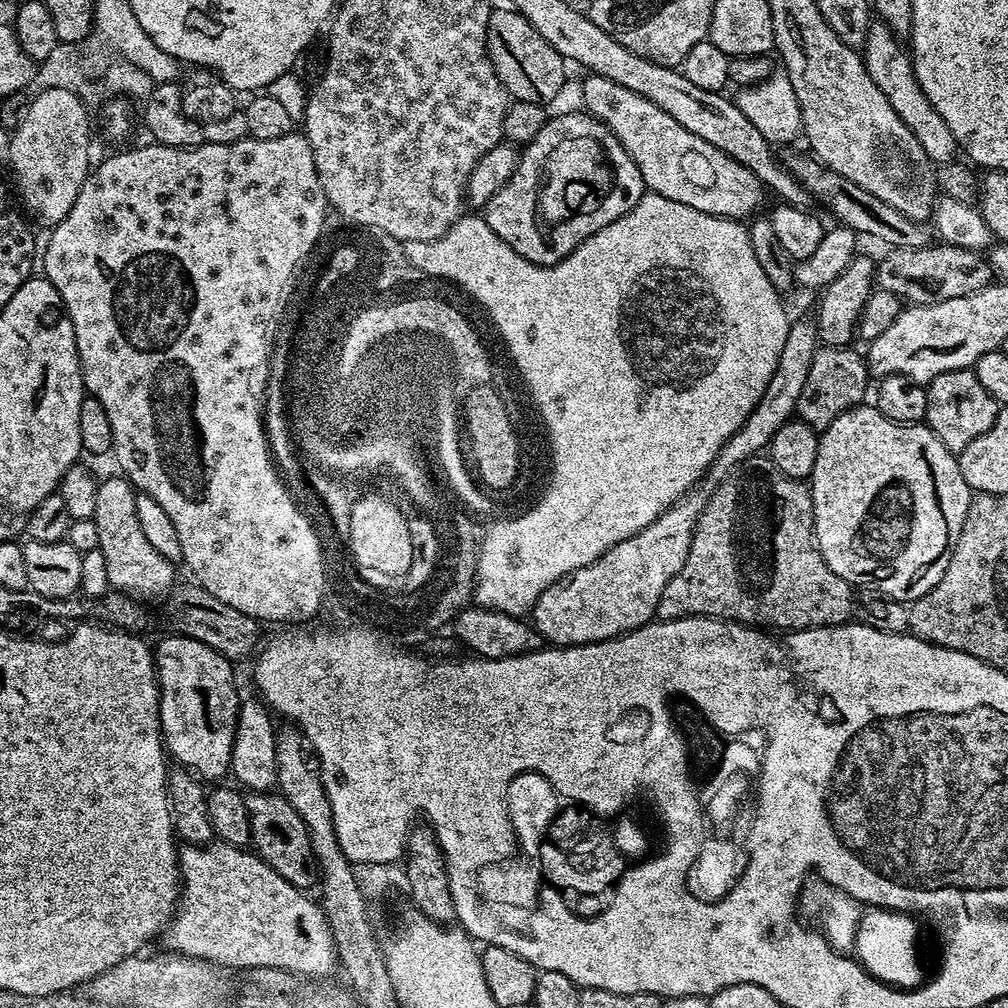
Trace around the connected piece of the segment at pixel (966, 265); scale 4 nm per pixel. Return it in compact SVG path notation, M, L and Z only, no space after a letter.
M943 242L937 243L937 245L937 248L925 246L922 248L892 248L885 251L885 256L879 257L876 266L876 284L878 287L882 290L890 290L895 296L900 297L901 301L907 302L909 305L919 306L946 302L950 298L966 298L966 294L981 292L993 283L992 267L989 266L987 259L979 251L962 249Z

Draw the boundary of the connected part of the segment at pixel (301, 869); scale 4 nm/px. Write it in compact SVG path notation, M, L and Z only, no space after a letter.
M248 792L244 796L244 805L252 831L250 844L256 855L265 860L275 872L282 874L282 878L286 878L286 882L295 888L311 889L311 884L317 883L318 876L315 871L312 873L314 859L311 838L306 822L299 817L298 811L290 806L284 796L272 792Z

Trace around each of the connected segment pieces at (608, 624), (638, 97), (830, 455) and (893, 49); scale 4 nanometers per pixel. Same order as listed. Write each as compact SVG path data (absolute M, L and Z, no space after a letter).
M808 318L793 319L788 325L786 342L782 342L782 354L778 354L778 366L762 398L756 403L746 422L742 422L742 426L725 442L722 450L718 450L714 462L708 467L700 483L695 484L657 520L650 522L650 526L618 542L618 546L610 549L605 556L599 556L593 564L587 564L572 573L559 587L546 589L536 599L530 620L549 645L575 646L615 640L626 632L643 628L656 616L662 590L666 590L666 582L670 582L670 578L674 578L674 574L682 570L682 562L686 562L686 554L690 554L692 531L716 487L739 464L752 456L761 455L771 445L774 434L778 434L780 427L793 419L817 347L815 323Z
M588 74L585 77L583 107L589 116L597 116L615 134L618 142L622 142L630 158L634 158L647 191L656 192L662 198L670 198L674 202L682 202L682 206L694 206L694 210L702 210L711 216L723 216L737 222L743 221L743 216L751 217L756 212L755 208L764 200L766 188L746 166L722 150L710 146L710 142L698 138L698 134L690 134L686 126L678 126L678 122L674 122L666 110L654 106L650 98L642 98L642 94L634 94L634 90L628 90L626 86L620 86L605 76Z
M857 406L842 414L829 428L823 429L819 442L818 458L814 462L814 470L810 477L810 491L816 519L816 546L820 549L826 566L830 566L834 574L838 574L853 586L876 588L895 600L911 602L922 598L922 594L926 594L942 578L950 562L952 548L958 542L958 534L962 534L962 522L966 518L966 510L974 495L972 489L968 487L966 478L962 478L959 459L933 434L931 428L923 423L895 424L890 418L882 415L875 406Z
M872 23L862 49L866 70L870 78L874 78L874 86L878 86L878 90L888 96L890 106L894 106L898 118L910 126L910 134L918 138L922 150L926 150L926 158L930 158L936 166L957 163L960 143L954 138L950 126L942 122L942 114L934 110L930 98L926 98L918 78L912 73L911 55L906 51L905 45L903 48L900 44L903 43L884 24Z

